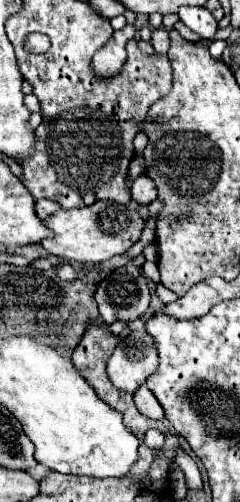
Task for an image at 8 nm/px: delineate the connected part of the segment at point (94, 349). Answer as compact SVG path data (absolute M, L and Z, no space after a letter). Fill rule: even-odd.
M87 325L87 329L85 329L81 341L79 341L79 345L77 345L75 351L73 351L73 365L75 365L75 369L77 369L77 371L79 371L79 373L89 381L89 385L97 391L97 395L99 395L105 403L109 403L113 409L117 409L117 411L123 415L125 425L127 425L127 427L129 427L129 429L131 429L139 439L145 437L147 429L159 429L159 431L165 435L165 445L161 447L161 453L173 461L175 449L179 447L177 437L167 429L167 425L165 425L163 421L153 421L153 419L149 419L149 417L143 417L143 415L137 411L135 403L133 403L133 395L131 395L131 393L123 393L123 391L119 391L117 387L113 387L113 383L111 383L109 377L107 377L105 365L107 365L107 359L113 355L113 349L117 347L117 343L119 343L119 337L113 335L107 327Z

